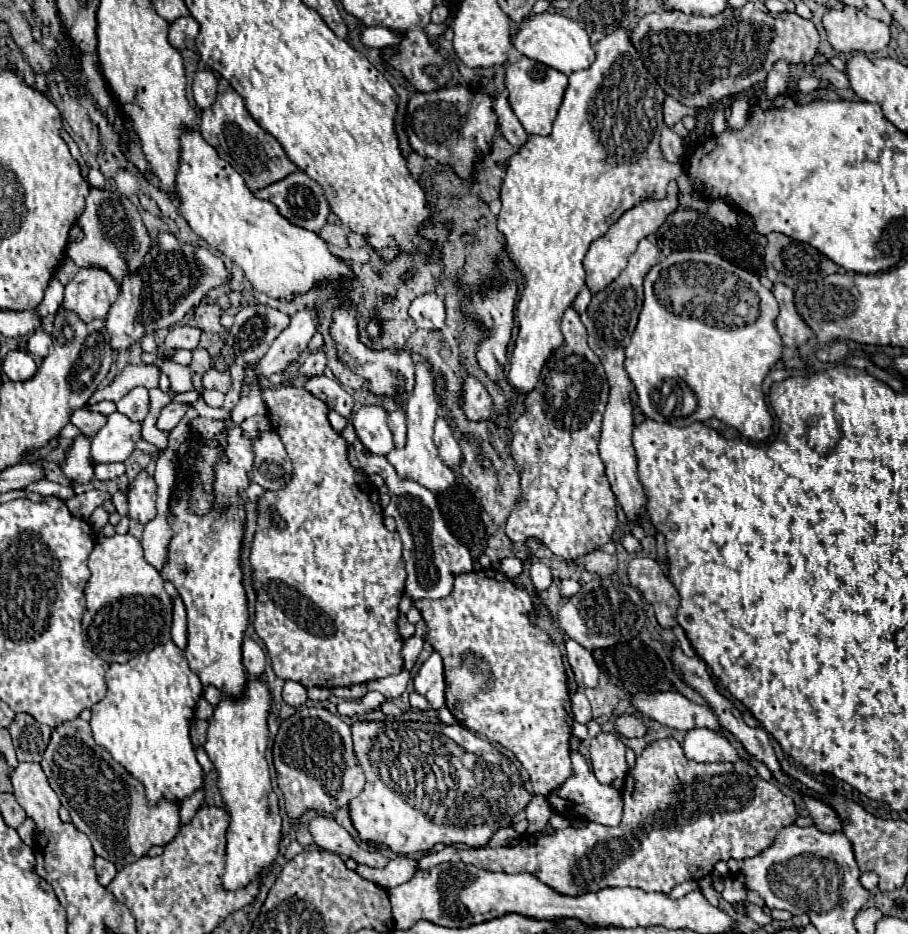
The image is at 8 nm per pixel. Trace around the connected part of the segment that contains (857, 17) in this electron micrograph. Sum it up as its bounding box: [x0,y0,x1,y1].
[823,5,891,53]

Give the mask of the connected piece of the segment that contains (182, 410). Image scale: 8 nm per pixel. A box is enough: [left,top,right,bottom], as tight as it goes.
[157,403,189,431]

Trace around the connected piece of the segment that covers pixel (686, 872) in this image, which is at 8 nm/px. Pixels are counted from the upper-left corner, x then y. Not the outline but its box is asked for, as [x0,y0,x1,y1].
[417,737,797,895]

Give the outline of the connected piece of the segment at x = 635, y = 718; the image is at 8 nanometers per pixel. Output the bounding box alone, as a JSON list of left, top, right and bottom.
[615,713,647,737]

